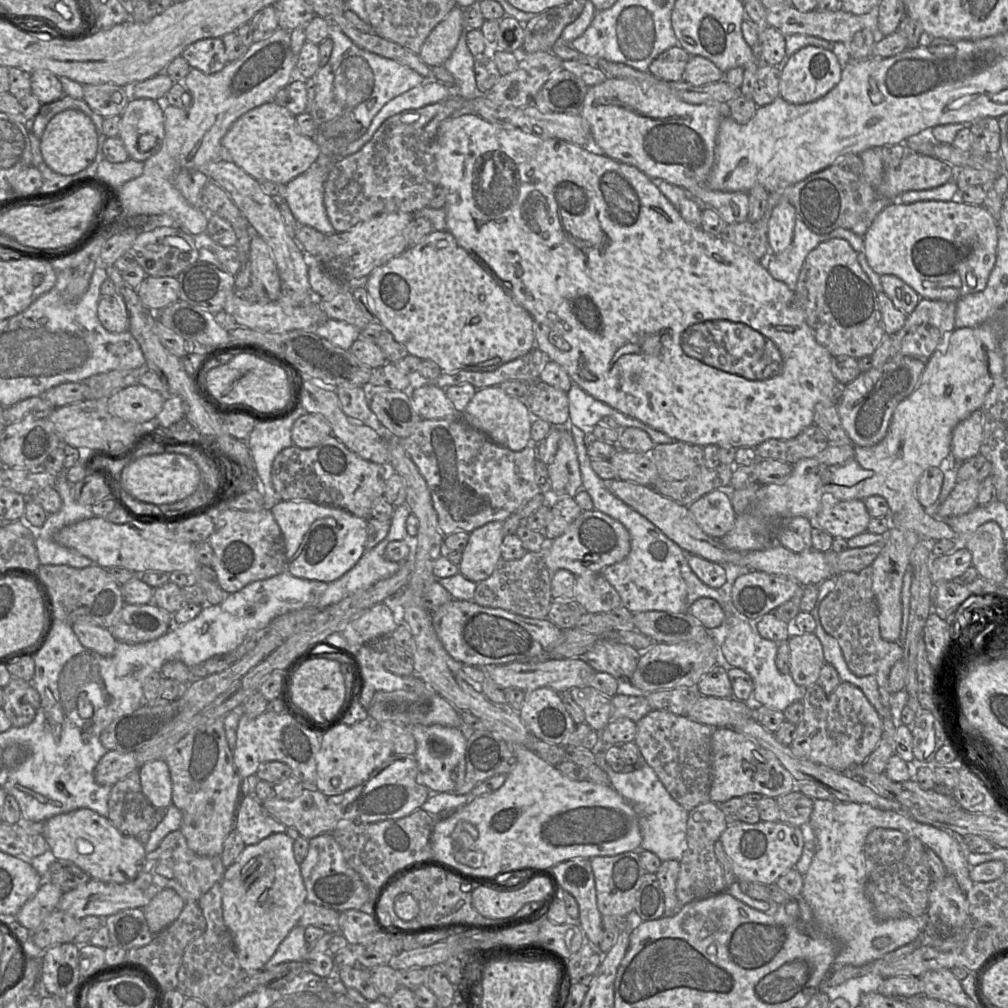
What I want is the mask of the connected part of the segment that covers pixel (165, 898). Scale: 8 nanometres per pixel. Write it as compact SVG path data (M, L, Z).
M170 888L157 893L142 908L150 932L156 935L169 926L177 919L184 905L184 900Z

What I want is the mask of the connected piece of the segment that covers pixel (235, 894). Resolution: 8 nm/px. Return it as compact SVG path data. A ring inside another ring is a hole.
M276 833L255 845L246 846L238 859L225 869L220 881L224 923L232 935L241 969L255 972L263 969L289 932L299 924L307 901L300 864L294 858L294 840L286 833Z

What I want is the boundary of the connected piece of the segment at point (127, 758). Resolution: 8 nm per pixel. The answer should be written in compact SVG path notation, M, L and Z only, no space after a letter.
M108 751L98 762L93 776L99 785L113 786L140 767L134 753Z

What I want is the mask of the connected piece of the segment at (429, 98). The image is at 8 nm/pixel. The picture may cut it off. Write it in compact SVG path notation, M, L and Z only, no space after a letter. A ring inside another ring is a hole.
M440 82L418 85L407 92L395 97L376 114L366 133L350 143L342 152L341 159L358 152L371 140L382 123L393 115L407 110L415 110L445 100L453 95L453 87L447 87Z

